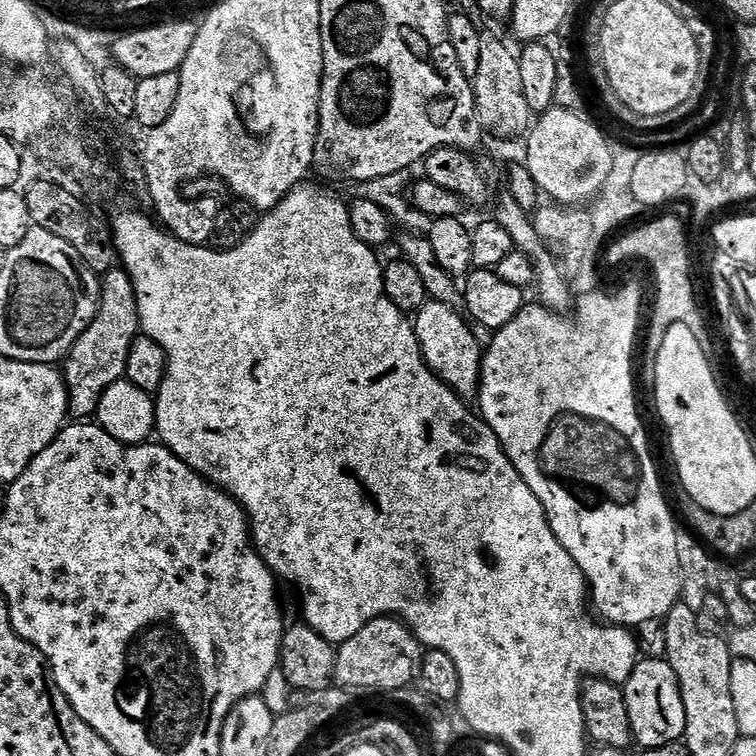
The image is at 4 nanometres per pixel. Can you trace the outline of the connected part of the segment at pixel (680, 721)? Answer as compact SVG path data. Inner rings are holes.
M641 659L634 674L630 674L630 678L622 685L626 710L630 710L633 741L637 745L641 744L644 750L683 741L686 730L686 710L682 706L678 678L667 659L659 659Z

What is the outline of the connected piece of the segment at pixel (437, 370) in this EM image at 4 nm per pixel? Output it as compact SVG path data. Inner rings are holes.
M429 300L414 316L416 337L428 369L443 382L453 388L461 398L475 397L480 391L480 367L484 361L482 340L475 336L473 325L457 309L437 300Z

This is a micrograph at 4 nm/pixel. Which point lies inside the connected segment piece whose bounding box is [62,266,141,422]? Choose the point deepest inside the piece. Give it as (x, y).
(98, 359)

